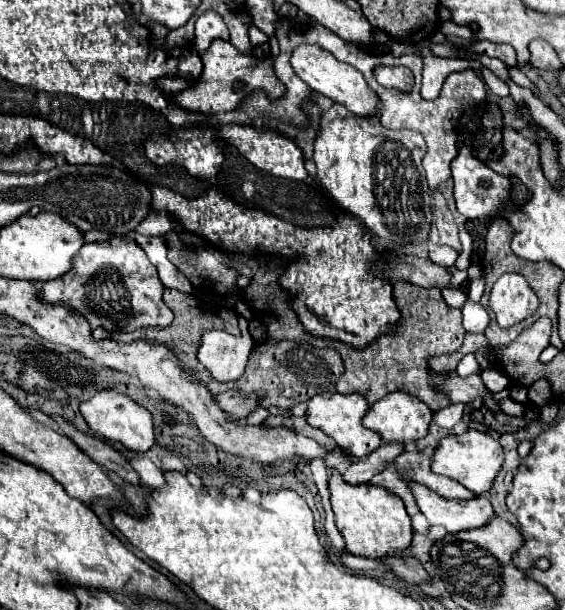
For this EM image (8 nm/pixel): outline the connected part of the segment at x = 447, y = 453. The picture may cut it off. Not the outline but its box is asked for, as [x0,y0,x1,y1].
[431,429,503,495]

